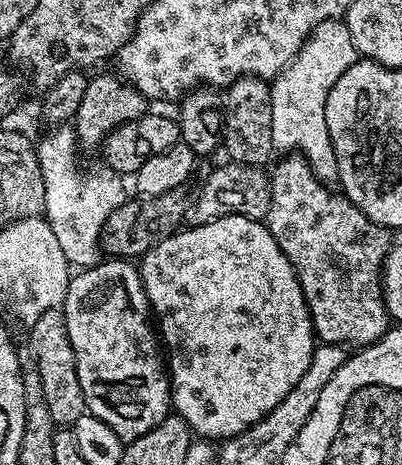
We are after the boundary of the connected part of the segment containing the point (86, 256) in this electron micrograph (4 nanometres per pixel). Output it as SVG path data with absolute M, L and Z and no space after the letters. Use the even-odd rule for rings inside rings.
M57 125L49 131L36 144L42 181L45 184L43 217L56 234L70 266L77 269L94 267L103 255L101 240L105 221L114 209L119 209L129 198L126 180L110 169L104 170L105 173L83 173L77 161L79 142L74 128Z

